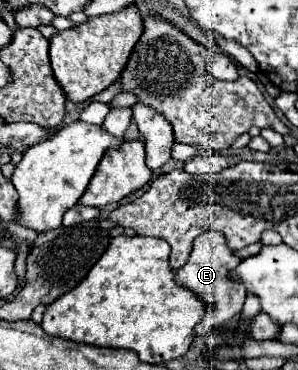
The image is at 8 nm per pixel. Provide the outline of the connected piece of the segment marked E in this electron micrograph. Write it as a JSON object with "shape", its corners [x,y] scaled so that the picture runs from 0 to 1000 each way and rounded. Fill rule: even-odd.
{"shape":[[[705,619],[688,632],[654,643],[648,676],[641,676],[641,692],[634,692],[628,714],[607,719],[601,730],[587,730],[587,762],[601,773],[628,778],[634,789],[648,789],[661,805],[674,805],[701,827],[695,849],[654,881],[654,908],[674,908],[688,919],[708,903],[755,886],[762,876],[775,876],[802,854],[829,789],[822,789],[815,773],[782,773],[762,757],[762,741],[795,719],[795,708],[802,708],[802,697],[775,681],[775,670],[762,670],[755,638]]]}

